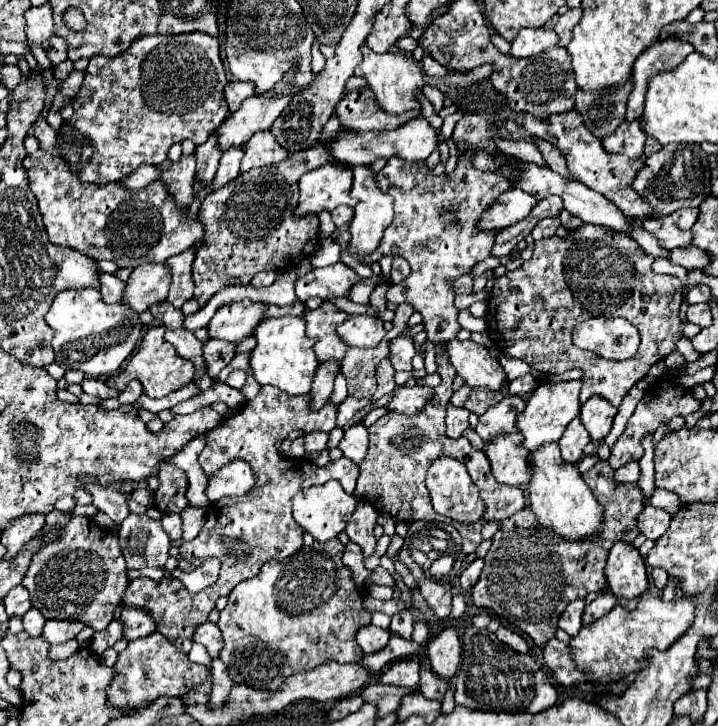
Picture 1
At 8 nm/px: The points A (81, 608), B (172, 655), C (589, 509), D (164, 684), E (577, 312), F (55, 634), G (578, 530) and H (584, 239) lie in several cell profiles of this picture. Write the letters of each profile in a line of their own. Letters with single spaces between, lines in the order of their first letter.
A
B D
C G
E H
F

